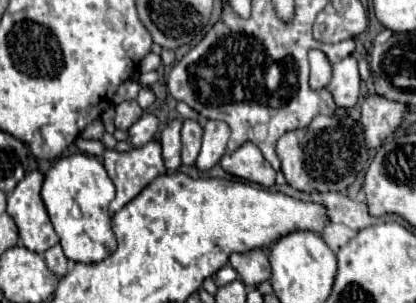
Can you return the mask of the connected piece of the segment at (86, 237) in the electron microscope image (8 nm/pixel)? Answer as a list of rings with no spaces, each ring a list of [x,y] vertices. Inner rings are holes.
[[[75,152],[71,156],[55,160],[45,174],[41,198],[61,240],[61,248],[69,260],[87,264],[101,262],[117,248],[107,210],[109,202],[115,198],[115,186],[95,156]]]

